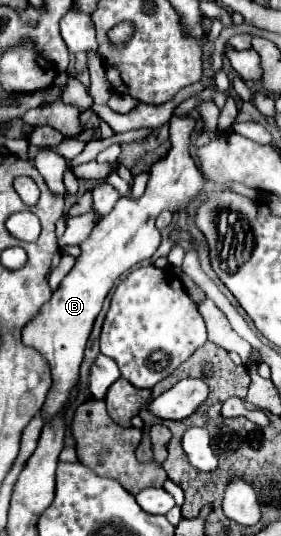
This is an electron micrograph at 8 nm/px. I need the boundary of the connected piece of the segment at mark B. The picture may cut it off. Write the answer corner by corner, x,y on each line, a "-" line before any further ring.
173,114
169,120
169,132
171,132
171,150
169,154
157,162
151,168
151,178
145,194
139,200
131,198
119,198
115,208
93,228
89,238
79,244
81,256
77,258
71,272
63,278
61,286
53,292
51,300
39,310
37,318
29,322
23,330
23,342
27,346
37,348
51,364
53,374
53,386
47,394
47,400
43,404
45,420
49,422
57,410
67,402
69,390
73,388
79,366
83,362
83,352
89,340
89,334
93,330
93,322
97,314
101,312
103,300
113,288
115,280
129,268
133,268
137,262
151,258
160,245
162,236
155,230
155,220
161,210
179,212
181,206
189,204
197,194
203,190
203,176
199,168
195,166
195,160
191,156
193,148
193,136
187,138
193,126
197,126
199,116
191,114

